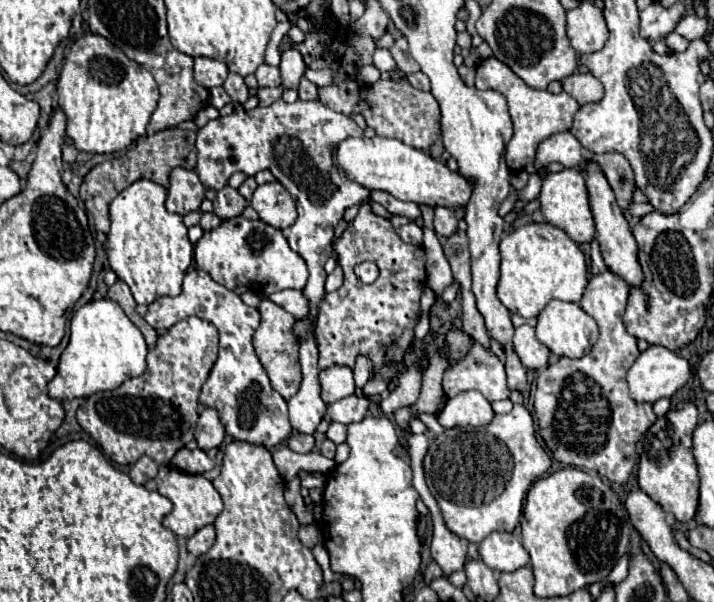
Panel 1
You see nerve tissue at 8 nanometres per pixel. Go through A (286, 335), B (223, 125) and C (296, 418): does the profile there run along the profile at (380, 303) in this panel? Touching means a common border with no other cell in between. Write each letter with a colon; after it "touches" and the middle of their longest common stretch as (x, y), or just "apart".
A: apart
B: touches (318, 311)
C: touches (317, 349)

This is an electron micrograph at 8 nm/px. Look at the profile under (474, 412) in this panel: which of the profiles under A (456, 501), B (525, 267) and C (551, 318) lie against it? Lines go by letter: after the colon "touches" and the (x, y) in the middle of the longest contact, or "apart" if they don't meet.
A: touches (471, 427)
B: apart
C: apart

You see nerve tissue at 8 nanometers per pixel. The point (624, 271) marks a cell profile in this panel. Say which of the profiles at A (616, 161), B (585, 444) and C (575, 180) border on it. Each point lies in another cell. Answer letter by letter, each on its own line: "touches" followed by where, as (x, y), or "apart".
A: touches (606, 180)
B: touches (619, 277)
C: touches (590, 205)

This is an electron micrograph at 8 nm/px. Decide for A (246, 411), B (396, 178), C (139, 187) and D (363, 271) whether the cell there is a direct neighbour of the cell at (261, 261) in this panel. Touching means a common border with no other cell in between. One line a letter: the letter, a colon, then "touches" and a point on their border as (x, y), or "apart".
A: touches (213, 278)
B: apart
C: touches (193, 255)
D: apart

